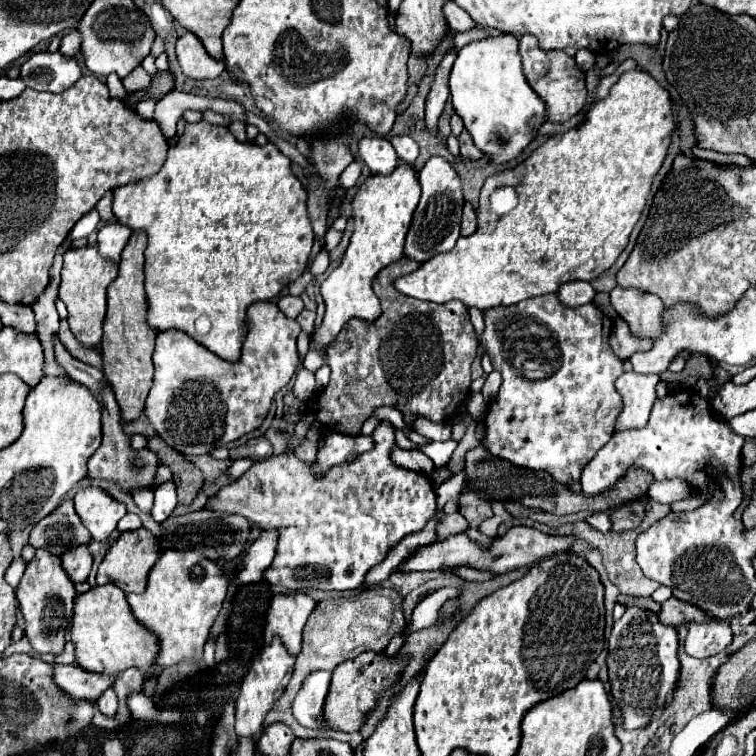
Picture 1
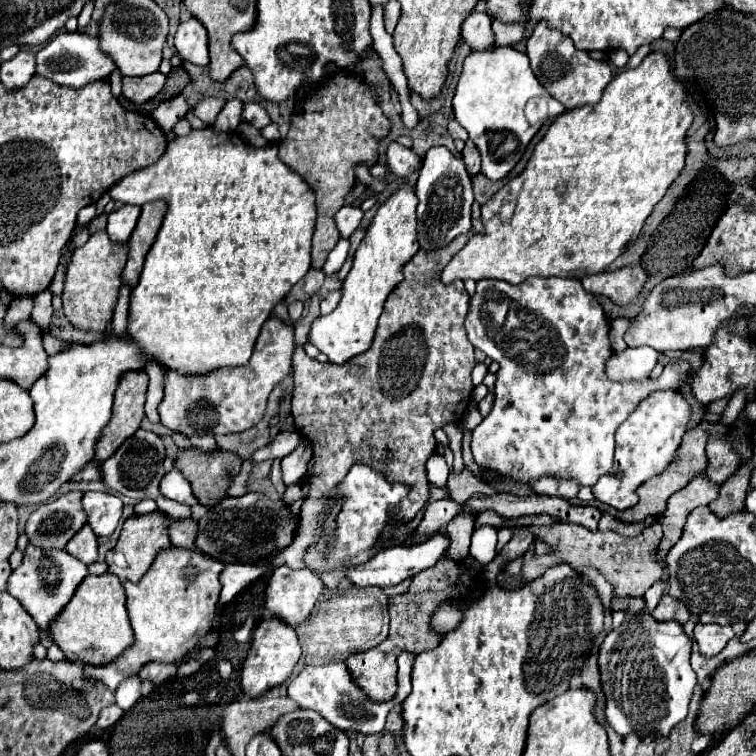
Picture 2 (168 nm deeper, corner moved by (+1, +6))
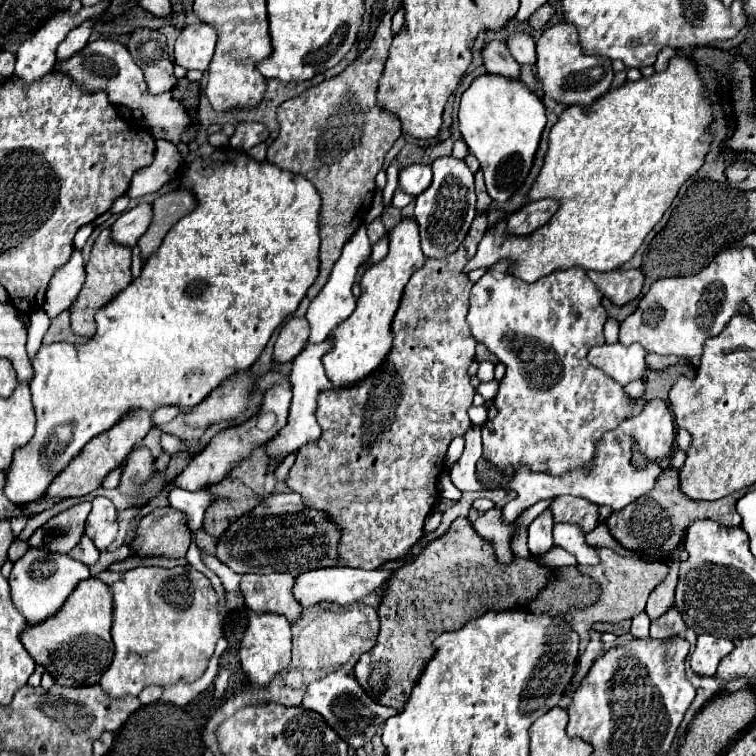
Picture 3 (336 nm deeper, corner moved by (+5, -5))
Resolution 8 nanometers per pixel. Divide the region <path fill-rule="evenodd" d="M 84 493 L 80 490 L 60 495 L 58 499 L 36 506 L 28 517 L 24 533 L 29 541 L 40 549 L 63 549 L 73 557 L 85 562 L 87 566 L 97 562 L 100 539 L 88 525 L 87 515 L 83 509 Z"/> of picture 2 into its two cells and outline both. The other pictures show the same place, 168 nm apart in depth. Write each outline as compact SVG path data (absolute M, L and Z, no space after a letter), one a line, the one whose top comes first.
M80 490L60 495L58 499L36 506L28 517L24 533L40 549L63 549L85 524L84 493Z
M85 524L84 528L81 528L80 532L77 532L76 536L73 536L68 542L64 551L73 554L73 557L90 566L91 563L97 562L98 559L100 544L97 543L100 543L100 539L95 535L90 525Z

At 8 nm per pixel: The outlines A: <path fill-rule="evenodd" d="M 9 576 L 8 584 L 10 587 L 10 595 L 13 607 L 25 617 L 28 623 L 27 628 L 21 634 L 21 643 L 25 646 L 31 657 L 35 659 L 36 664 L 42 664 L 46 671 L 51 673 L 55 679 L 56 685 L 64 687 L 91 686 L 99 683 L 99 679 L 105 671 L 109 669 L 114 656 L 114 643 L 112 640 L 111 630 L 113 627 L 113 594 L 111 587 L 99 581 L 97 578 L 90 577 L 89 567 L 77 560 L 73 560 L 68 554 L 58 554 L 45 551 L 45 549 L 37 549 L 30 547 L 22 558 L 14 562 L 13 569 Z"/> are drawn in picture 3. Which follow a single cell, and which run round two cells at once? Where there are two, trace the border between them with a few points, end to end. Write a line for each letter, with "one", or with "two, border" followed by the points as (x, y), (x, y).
A: two, border (90, 577), (83, 579), (70, 592), (57, 611), (38, 623), (28, 625)

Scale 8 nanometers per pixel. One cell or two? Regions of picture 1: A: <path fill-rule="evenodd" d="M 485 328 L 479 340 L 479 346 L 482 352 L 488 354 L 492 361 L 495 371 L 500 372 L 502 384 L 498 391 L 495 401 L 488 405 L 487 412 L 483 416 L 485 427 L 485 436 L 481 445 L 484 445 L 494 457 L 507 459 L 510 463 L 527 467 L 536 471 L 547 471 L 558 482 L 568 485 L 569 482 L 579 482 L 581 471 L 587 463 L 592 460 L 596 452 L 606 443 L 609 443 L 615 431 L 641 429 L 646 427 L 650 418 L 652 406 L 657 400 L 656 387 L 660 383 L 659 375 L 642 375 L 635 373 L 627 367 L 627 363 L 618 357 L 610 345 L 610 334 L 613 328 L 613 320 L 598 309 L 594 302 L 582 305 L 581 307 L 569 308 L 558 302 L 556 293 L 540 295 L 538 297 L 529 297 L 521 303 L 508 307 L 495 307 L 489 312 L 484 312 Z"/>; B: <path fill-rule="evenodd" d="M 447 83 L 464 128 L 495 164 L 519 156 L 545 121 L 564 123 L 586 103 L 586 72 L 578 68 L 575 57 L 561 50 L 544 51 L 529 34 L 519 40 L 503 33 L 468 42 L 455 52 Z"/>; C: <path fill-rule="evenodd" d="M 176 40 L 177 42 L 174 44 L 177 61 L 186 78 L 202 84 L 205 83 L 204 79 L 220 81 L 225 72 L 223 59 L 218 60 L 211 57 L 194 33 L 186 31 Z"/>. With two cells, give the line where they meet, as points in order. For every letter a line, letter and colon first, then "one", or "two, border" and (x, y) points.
A: two, border (628, 368), (614, 383), (622, 403), (613, 423), (615, 430)
B: two, border (519, 40), (517, 50), (520, 68), (525, 81), (543, 103), (545, 120)
C: one

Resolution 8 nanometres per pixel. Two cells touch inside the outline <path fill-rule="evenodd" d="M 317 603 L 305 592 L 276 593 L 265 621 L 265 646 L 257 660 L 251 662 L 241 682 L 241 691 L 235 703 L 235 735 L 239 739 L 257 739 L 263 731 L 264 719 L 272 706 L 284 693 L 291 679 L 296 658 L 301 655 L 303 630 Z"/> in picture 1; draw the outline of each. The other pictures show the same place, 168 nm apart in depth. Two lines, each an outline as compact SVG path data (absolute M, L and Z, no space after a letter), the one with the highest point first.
M274 592L263 630L264 643L278 639L288 654L298 658L302 651L304 627L316 605L305 592Z
M278 639L271 640L260 649L257 660L251 662L247 673L241 682L241 691L235 703L235 735L239 739L257 739L263 731L264 719L272 706L284 693L286 685L291 679L296 658L288 654Z

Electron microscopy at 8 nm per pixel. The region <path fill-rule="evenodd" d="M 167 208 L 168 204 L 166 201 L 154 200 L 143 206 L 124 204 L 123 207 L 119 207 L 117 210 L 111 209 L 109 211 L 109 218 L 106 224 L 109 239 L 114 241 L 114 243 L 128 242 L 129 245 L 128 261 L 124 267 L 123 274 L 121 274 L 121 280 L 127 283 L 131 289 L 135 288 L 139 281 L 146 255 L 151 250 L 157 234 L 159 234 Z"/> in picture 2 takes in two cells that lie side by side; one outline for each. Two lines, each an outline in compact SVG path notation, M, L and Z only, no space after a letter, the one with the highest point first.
M164 200L150 201L142 206L141 216L128 239L128 261L121 274L122 282L127 283L131 289L139 281L146 255L159 234L167 208L168 204Z
M124 204L117 210L111 209L108 215L107 233L114 243L125 243L131 237L139 217L142 206Z

